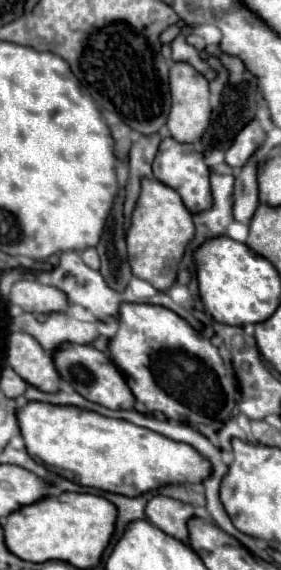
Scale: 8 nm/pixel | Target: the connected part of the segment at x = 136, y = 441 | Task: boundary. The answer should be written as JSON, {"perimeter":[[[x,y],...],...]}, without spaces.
{"perimeter":[[[27,402],[17,410],[17,424],[25,440],[25,450],[35,462],[87,488],[137,496],[165,484],[201,482],[211,472],[211,464],[189,444],[77,406]]]}

